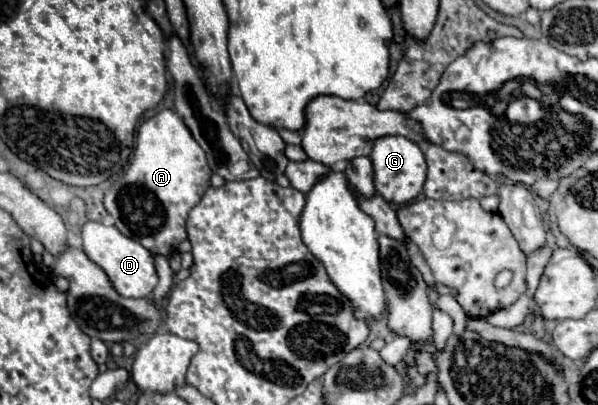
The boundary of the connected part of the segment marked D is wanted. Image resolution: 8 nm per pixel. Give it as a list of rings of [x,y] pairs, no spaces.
[[[86,222],[82,228],[84,252],[96,262],[108,276],[114,290],[124,298],[148,298],[158,284],[158,276],[154,270],[154,256],[134,242],[132,238],[120,234],[114,226],[104,226],[100,222]]]

